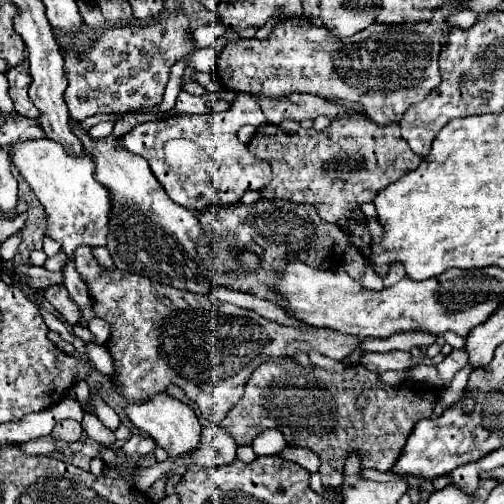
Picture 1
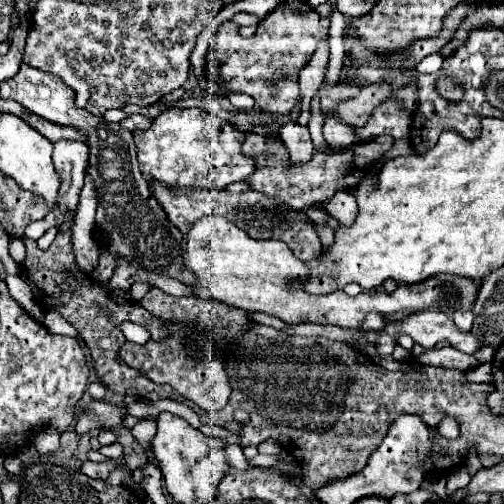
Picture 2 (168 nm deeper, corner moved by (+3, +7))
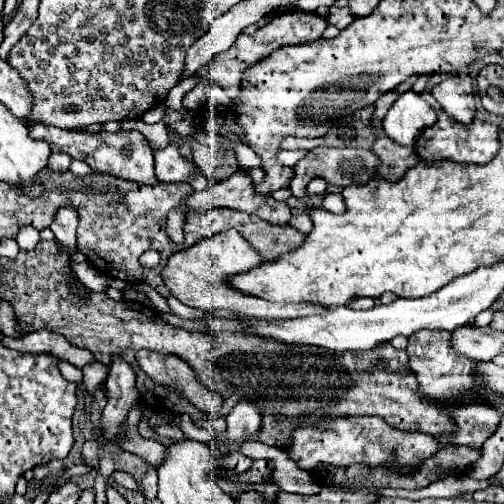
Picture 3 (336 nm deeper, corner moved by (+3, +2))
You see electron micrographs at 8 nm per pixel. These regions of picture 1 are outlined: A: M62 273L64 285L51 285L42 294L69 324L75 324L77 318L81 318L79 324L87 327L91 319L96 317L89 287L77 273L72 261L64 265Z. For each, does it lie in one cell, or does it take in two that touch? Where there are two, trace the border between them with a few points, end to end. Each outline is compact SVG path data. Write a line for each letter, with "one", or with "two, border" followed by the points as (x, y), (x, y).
A: two, border (64, 285), (68, 295), (79, 306), (81, 318)

